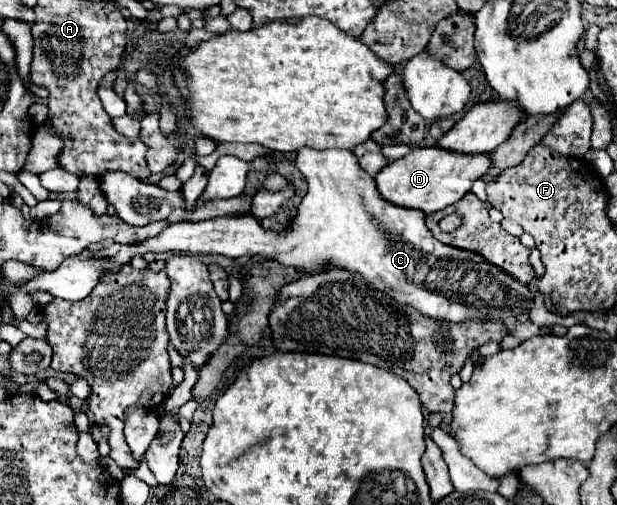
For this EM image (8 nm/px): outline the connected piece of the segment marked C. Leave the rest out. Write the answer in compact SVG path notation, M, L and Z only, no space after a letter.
M299 149L297 159L295 159L297 169L301 175L307 179L307 195L303 197L295 219L291 221L289 229L283 229L279 233L267 231L255 221L251 215L243 217L217 217L201 223L173 223L163 233L149 237L147 241L139 241L135 245L123 245L117 255L107 257L107 259L79 259L77 255L67 257L55 271L45 271L21 285L23 293L33 295L35 291L47 291L57 299L67 299L67 301L81 301L85 299L93 287L99 283L101 277L109 273L117 273L123 265L131 263L135 255L145 255L145 253L215 253L215 255L225 255L231 259L243 257L243 255L259 255L259 257L269 257L279 261L285 267L305 267L305 269L319 269L321 265L335 265L347 271L357 271L361 273L371 287L389 293L395 301L407 303L421 311L423 315L435 319L435 321L465 321L465 319L501 319L509 327L509 333L519 337L519 339L531 339L541 333L541 329L531 323L519 323L517 313L525 311L533 303L533 293L529 287L521 285L513 277L509 277L505 271L499 267L487 263L481 255L463 251L457 247L443 245L437 241L429 229L425 227L425 213L415 211L415 209L403 209L399 205L391 205L389 201L383 201L383 197L377 193L375 179L365 173L357 161L357 157L351 151L343 149Z

